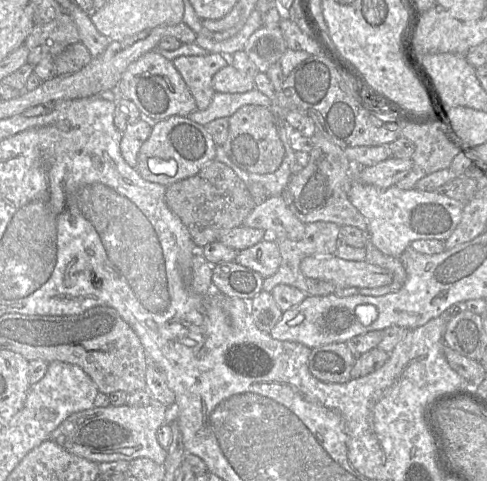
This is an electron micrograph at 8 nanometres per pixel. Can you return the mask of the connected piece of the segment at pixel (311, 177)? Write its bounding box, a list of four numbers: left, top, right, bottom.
[281,132,368,235]

